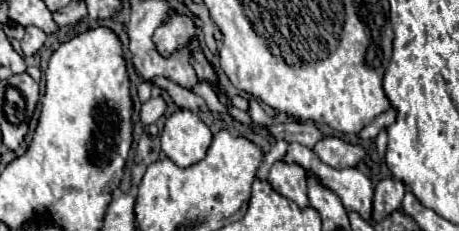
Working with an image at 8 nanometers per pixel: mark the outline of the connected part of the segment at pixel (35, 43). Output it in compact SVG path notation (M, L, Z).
M29 25L27 27L27 33L25 33L25 37L21 39L21 49L23 49L23 57L31 57L31 55L35 55L41 47L43 47L43 43L45 43L45 39L47 39L47 35L39 29L39 27L33 27L33 25Z

